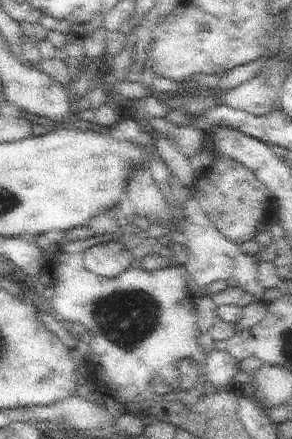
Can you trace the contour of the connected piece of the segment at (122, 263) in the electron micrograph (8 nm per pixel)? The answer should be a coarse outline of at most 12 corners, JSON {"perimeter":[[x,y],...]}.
{"perimeter":[[118,241],[90,247],[85,267],[120,276],[132,251]]}

